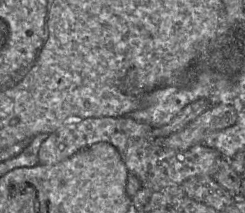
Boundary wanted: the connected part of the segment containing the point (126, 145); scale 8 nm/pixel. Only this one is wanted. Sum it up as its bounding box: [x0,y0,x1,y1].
[38,116,224,190]

